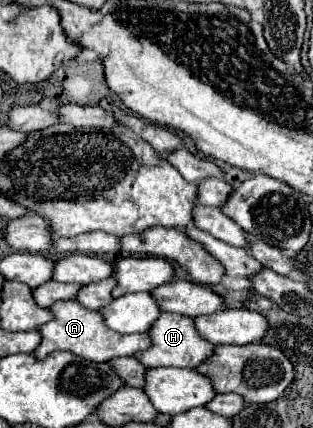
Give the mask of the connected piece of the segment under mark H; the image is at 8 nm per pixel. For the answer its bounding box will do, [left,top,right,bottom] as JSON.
[136,314,214,368]

